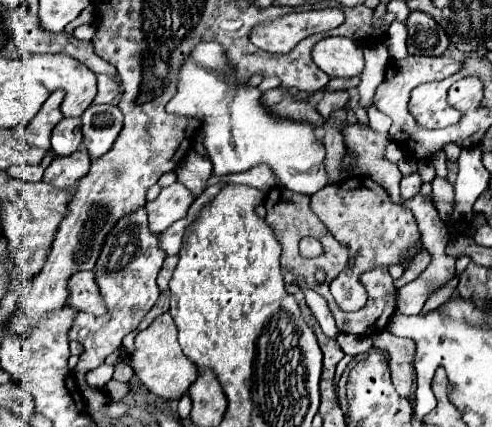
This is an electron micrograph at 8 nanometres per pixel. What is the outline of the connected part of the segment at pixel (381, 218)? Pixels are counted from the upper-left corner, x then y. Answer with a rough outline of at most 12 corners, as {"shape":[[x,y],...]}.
{"shape":[[367,176],[311,196],[329,232],[351,248],[329,290],[361,310],[361,274],[405,262],[421,246],[413,212]]}

